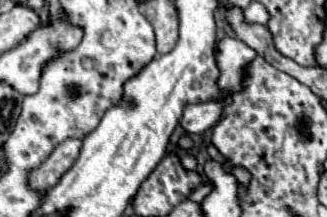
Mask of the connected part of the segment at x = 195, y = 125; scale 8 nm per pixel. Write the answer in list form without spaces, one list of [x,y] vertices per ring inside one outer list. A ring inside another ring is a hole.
[[[226,98],[224,102],[212,100],[212,102],[204,102],[198,106],[186,106],[184,108],[184,116],[182,116],[182,130],[186,134],[202,134],[208,128],[212,128],[222,114],[222,106],[228,104],[230,98]]]

